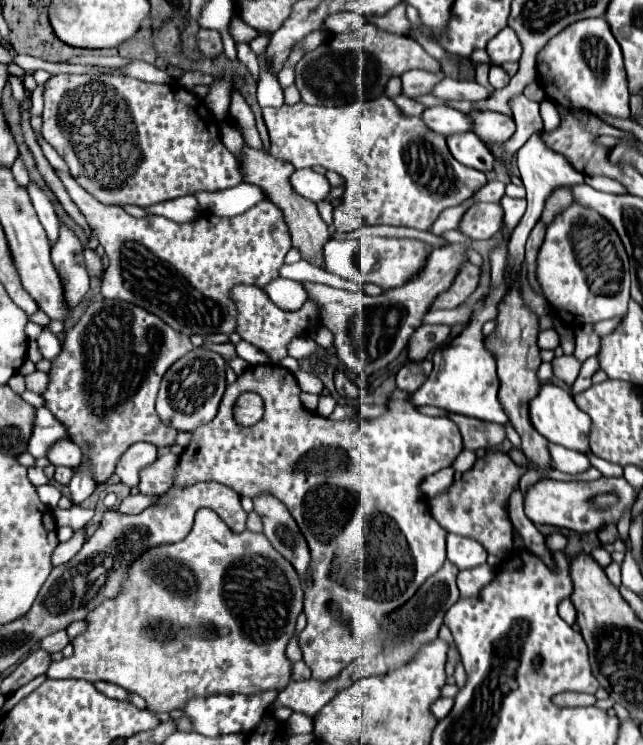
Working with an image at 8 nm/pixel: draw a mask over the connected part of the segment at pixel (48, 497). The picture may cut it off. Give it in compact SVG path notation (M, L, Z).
M53 484L39 486L39 488L37 488L37 494L39 494L41 502L43 502L43 504L47 504L49 508L55 508L55 506L57 506L57 502L59 502L59 498L61 498L61 492L59 492Z

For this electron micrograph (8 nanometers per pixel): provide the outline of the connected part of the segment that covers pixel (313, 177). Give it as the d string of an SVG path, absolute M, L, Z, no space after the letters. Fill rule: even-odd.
M311 168L305 170L295 170L291 176L291 184L295 188L297 194L301 194L303 198L311 200L311 202L321 202L327 198L331 186L327 182L327 178L323 174L317 174Z

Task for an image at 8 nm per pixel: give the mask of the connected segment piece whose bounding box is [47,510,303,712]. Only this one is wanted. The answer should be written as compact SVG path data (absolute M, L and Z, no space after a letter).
M199 510L195 516L195 526L185 540L149 548L145 556L139 556L137 560L133 560L133 564L129 564L129 580L125 580L125 588L121 588L121 592L115 598L103 600L93 612L89 612L89 616L85 618L87 628L79 636L75 636L71 642L73 656L53 662L47 670L47 678L51 680L77 678L77 680L89 680L89 682L105 680L105 682L125 688L127 692L139 694L153 712L171 712L175 708L185 706L187 700L197 698L197 696L257 694L265 690L283 690L291 680L291 662L285 658L285 648L289 640L295 636L295 620L301 614L301 610L303 610L301 580L297 572L293 570L293 566L277 550L273 550L273 546L263 534L255 534L249 530L235 534L221 522L217 514L213 514L211 510Z

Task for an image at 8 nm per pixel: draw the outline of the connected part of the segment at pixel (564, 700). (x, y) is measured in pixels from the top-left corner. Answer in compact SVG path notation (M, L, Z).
M563 692L563 694L557 694L553 698L553 702L557 706L593 706L595 704L595 696L593 694L577 694L577 692Z

